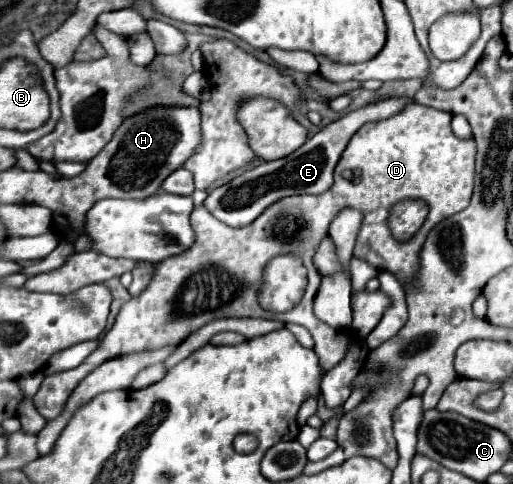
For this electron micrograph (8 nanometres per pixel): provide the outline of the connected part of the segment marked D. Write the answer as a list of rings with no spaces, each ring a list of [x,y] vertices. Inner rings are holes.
[[[409,104],[403,112],[387,118],[387,120],[379,120],[363,124],[353,138],[349,140],[345,152],[341,154],[341,160],[335,168],[335,184],[319,194],[319,196],[289,196],[283,198],[279,202],[275,202],[273,206],[269,206],[253,224],[245,226],[245,228],[231,228],[223,222],[219,222],[213,214],[209,214],[203,206],[195,206],[191,212],[191,226],[195,232],[195,242],[189,250],[181,252],[179,256],[171,256],[165,258],[163,262],[153,264],[153,274],[149,284],[145,286],[145,290],[137,296],[131,298],[129,302],[125,302],[115,318],[113,328],[107,332],[107,336],[101,340],[99,348],[85,358],[83,364],[79,364],[77,368],[65,370],[65,372],[57,372],[57,374],[45,374],[39,392],[33,396],[33,404],[37,408],[37,412],[45,418],[45,420],[53,420],[57,418],[63,408],[65,402],[69,398],[69,394],[77,388],[77,384],[97,366],[101,366],[103,362],[115,358],[115,356],[123,356],[129,352],[143,352],[143,350],[157,350],[163,346],[175,346],[181,344],[189,334],[193,334],[195,330],[199,330],[201,326],[205,326],[207,322],[215,320],[215,318],[267,318],[267,320],[279,320],[279,322],[293,322],[293,324],[301,324],[305,326],[309,332],[314,334],[314,351],[319,358],[319,364],[323,372],[331,370],[345,356],[348,348],[354,340],[354,336],[350,331],[345,329],[334,329],[327,324],[317,320],[313,314],[313,298],[317,294],[321,276],[317,272],[317,268],[313,266],[313,254],[315,248],[319,244],[319,240],[327,234],[331,220],[335,218],[335,214],[343,208],[357,208],[363,212],[363,226],[361,226],[361,234],[357,238],[357,256],[359,258],[367,258],[377,270],[389,270],[397,276],[397,280],[405,286],[409,282],[409,268],[417,268],[419,264],[419,248],[423,246],[427,234],[431,232],[431,228],[441,222],[447,216],[453,216],[457,212],[461,212],[473,194],[473,164],[475,164],[475,142],[473,140],[459,140],[453,130],[451,130],[451,114],[443,112],[443,110],[435,110],[429,106],[421,106],[421,104]],[[403,200],[423,200],[429,208],[429,214],[425,218],[425,224],[421,226],[421,232],[417,232],[413,238],[409,238],[407,242],[397,242],[389,230],[389,214],[393,204],[403,202]],[[281,254],[299,254],[303,258],[303,264],[309,270],[309,284],[305,290],[303,300],[291,308],[289,314],[271,314],[267,310],[263,310],[257,304],[257,290],[261,286],[261,274],[265,264]]]

